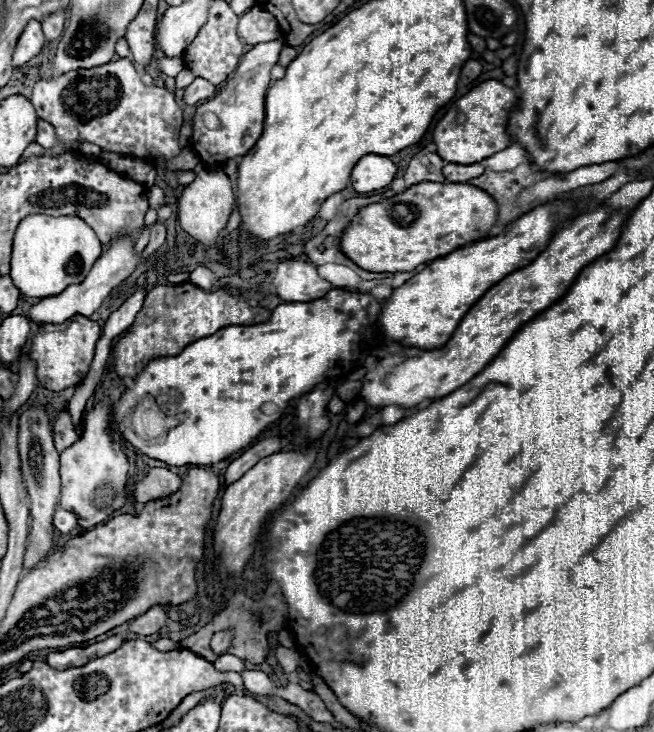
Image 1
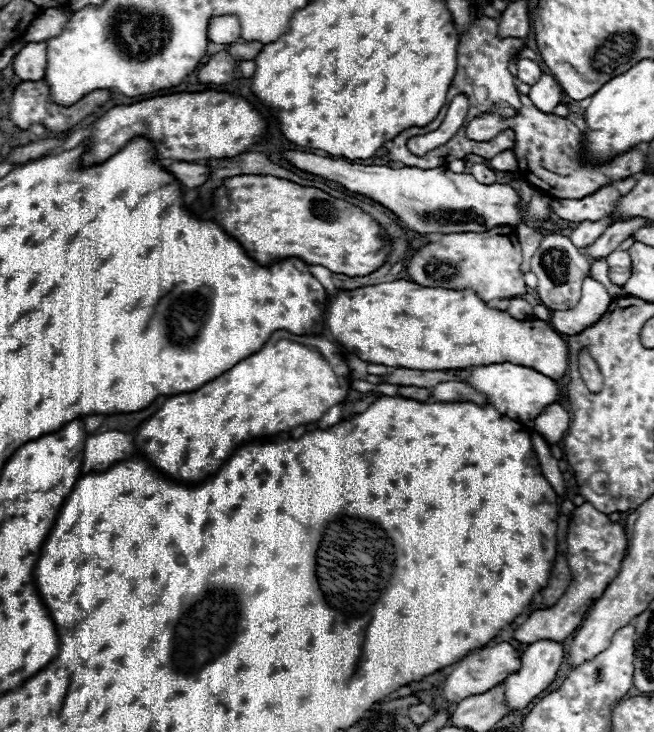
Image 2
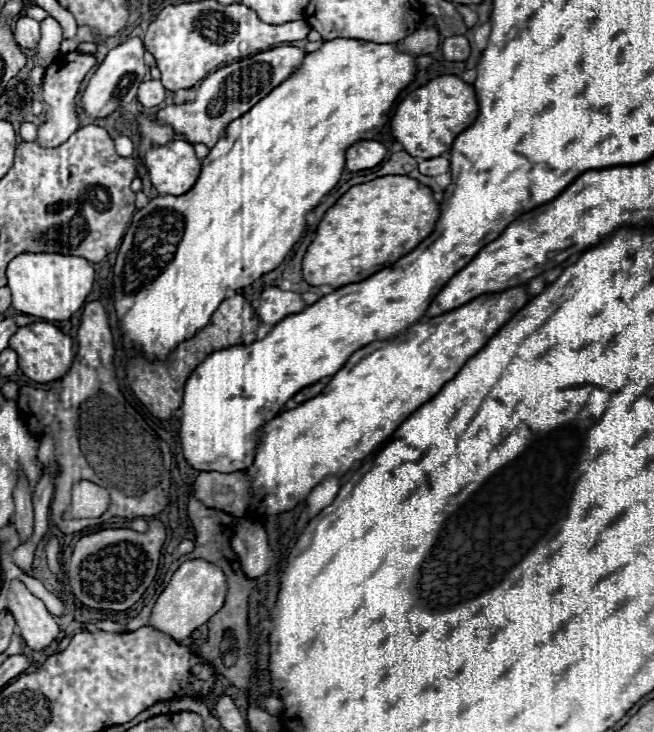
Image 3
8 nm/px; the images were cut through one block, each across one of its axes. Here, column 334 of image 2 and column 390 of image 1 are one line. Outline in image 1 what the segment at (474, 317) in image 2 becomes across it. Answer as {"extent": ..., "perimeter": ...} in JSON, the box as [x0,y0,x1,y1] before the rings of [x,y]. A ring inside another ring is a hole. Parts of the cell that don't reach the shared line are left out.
{"extent":[378,202,576,350],"perimeter":[[[550,202],[538,206],[532,212],[514,220],[502,234],[476,242],[468,248],[458,248],[434,260],[400,288],[394,288],[392,296],[384,300],[378,322],[386,336],[392,342],[398,342],[402,346],[414,346],[420,350],[436,350],[444,346],[454,334],[458,322],[466,316],[474,302],[484,296],[486,290],[490,290],[510,272],[528,266],[546,248],[550,236],[558,228],[556,216],[560,214],[566,218],[574,214],[574,206],[576,202]]]}

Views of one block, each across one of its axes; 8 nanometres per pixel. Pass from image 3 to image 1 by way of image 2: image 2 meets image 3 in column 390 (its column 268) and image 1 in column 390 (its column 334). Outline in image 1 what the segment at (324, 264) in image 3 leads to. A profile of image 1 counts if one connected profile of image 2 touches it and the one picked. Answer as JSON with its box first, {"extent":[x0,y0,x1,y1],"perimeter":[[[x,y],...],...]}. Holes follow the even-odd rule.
{"extent":[342,182,496,272],"perimeter":[[[420,182],[354,216],[342,234],[342,252],[368,272],[410,272],[464,244],[484,240],[496,224],[496,200],[467,183]]]}

